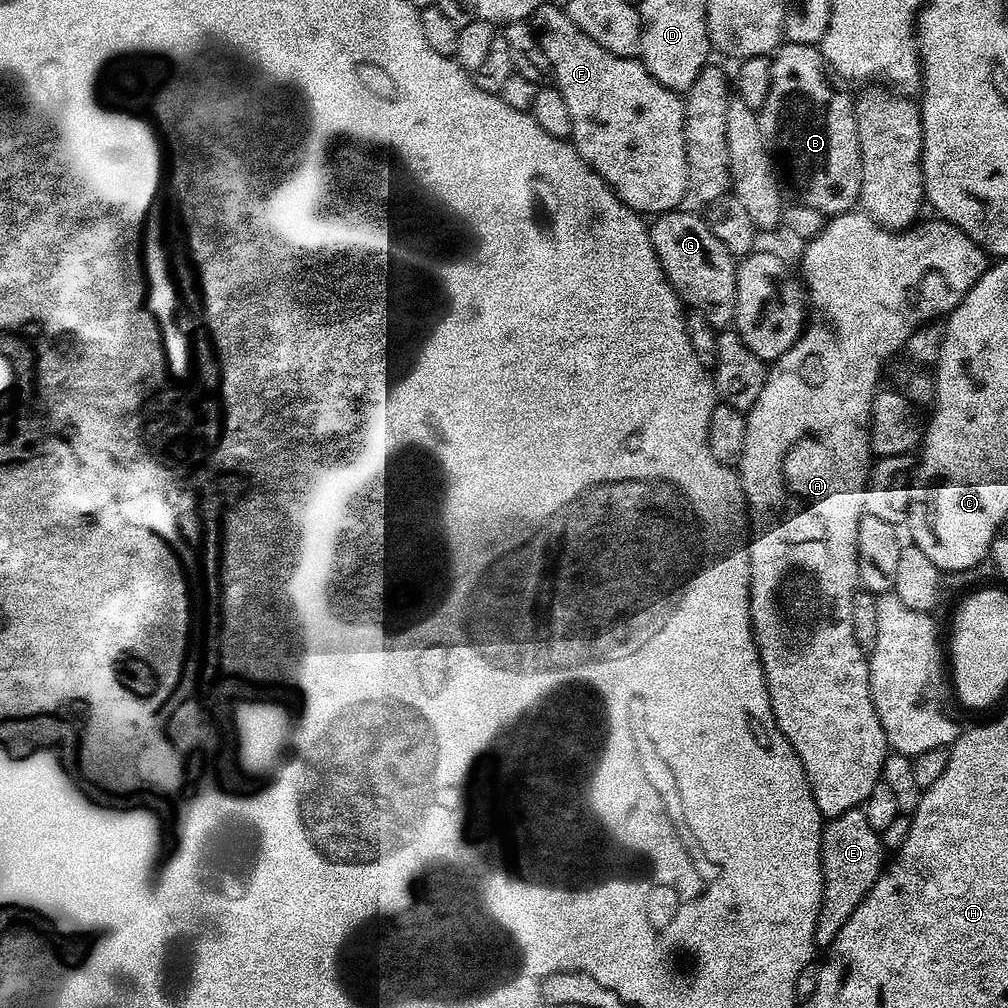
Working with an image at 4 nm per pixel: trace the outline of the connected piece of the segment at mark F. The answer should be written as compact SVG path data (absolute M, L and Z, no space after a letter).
M541 3L534 13L535 31L540 49L552 67L551 79L566 102L572 123L571 143L584 161L614 189L626 206L641 214L659 214L681 207L684 195L689 195L684 137L684 100L681 93L671 92L648 73L648 67L631 56L610 54L598 42L591 40L568 16L563 7Z

